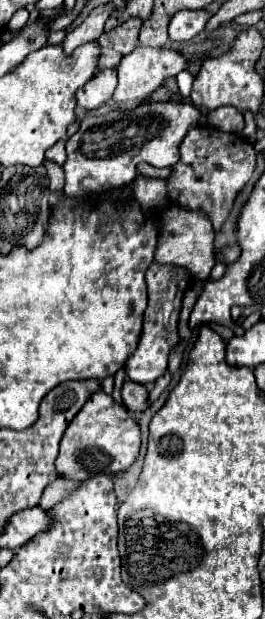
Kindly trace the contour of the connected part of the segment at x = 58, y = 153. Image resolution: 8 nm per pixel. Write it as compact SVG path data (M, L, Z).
M60 140L60 144L54 144L48 152L46 152L46 160L56 162L58 166L62 166L66 162L66 150L64 150L64 140Z

